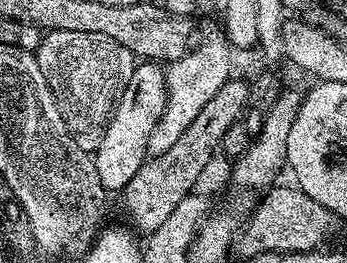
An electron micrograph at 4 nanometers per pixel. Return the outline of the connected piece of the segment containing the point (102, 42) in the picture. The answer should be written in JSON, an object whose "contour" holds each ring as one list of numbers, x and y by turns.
{"contour":[[51,29,39,43,36,56,71,137,83,149,97,151,120,95,124,95,124,87,132,79,134,53,128,47,120,47,116,39,108,39,108,35]]}

